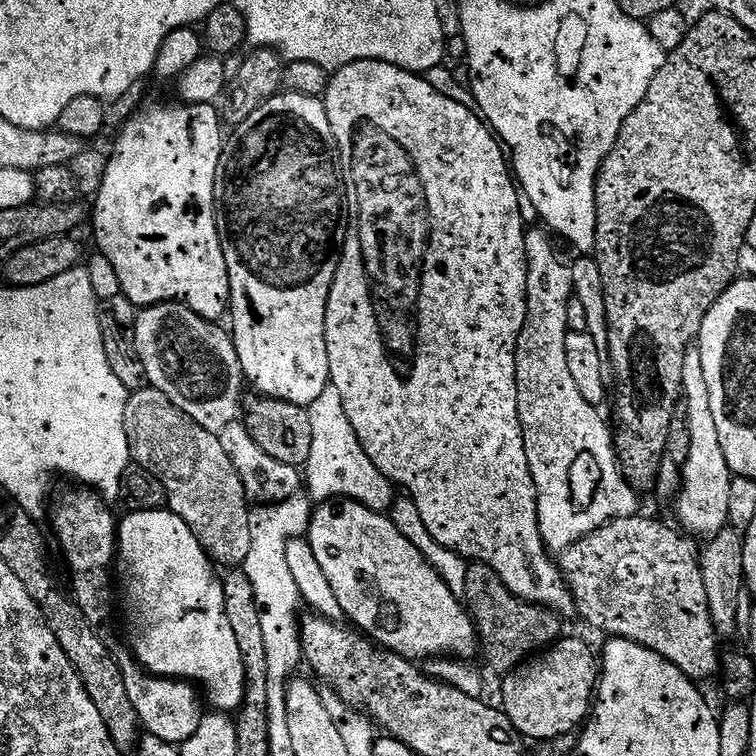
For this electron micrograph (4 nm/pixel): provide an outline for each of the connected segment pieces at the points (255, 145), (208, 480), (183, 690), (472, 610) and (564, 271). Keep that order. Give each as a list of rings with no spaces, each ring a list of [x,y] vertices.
[[[285,91],[283,94],[271,96],[265,104],[258,106],[246,122],[242,122],[235,129],[236,132],[227,137],[224,153],[218,166],[218,174],[214,182],[214,206],[216,207],[216,225],[218,238],[222,242],[222,254],[226,258],[226,270],[230,278],[230,320],[232,328],[230,335],[236,343],[238,362],[244,371],[244,379],[252,384],[257,393],[269,396],[282,402],[297,404],[300,408],[307,408],[326,390],[331,381],[330,358],[326,354],[326,306],[330,298],[332,283],[340,265],[340,254],[344,250],[344,242],[348,239],[346,227],[346,196],[342,191],[342,169],[338,159],[338,149],[334,130],[330,130],[330,118],[324,109],[323,99],[315,96],[303,96],[297,92]]]
[[[151,386],[142,387],[129,395],[126,402],[124,429],[126,442],[130,446],[132,463],[150,470],[150,474],[154,474],[154,478],[158,478],[162,486],[166,486],[167,507],[178,518],[182,518],[186,526],[190,526],[194,538],[198,538],[198,542],[209,557],[217,565],[244,565],[246,554],[250,554],[250,501],[243,488],[242,478],[234,468],[234,462],[222,450],[217,433],[198,426],[198,422],[182,414],[182,410],[178,410],[178,406],[174,406],[174,402],[166,398],[166,394]]]
[[[117,647],[114,655],[116,664],[122,670],[122,678],[126,678],[126,694],[130,694],[130,703],[134,710],[138,710],[141,729],[147,735],[162,738],[162,742],[170,742],[177,746],[188,741],[206,715],[201,693],[191,683],[170,680],[166,676],[154,676],[147,672],[127,647]]]
[[[479,562],[469,563],[466,570],[466,590],[462,597],[469,616],[476,624],[479,647],[484,660],[499,674],[515,670],[529,658],[543,652],[561,639],[561,617],[540,604],[523,600],[505,586],[502,578],[490,570],[490,566]]]
[[[543,227],[531,228],[522,236],[522,249],[528,259],[528,313],[524,316],[524,325],[521,328],[519,325],[514,336],[514,402],[518,406],[518,418],[524,435],[526,462],[536,487],[540,533],[549,553],[559,554],[603,524],[637,515],[641,511],[641,497],[620,473],[614,432],[609,421],[607,424],[600,417],[601,409],[597,405],[582,398],[566,363],[566,338],[570,331],[568,304],[574,299],[571,267],[560,261],[552,245],[553,237]]]

